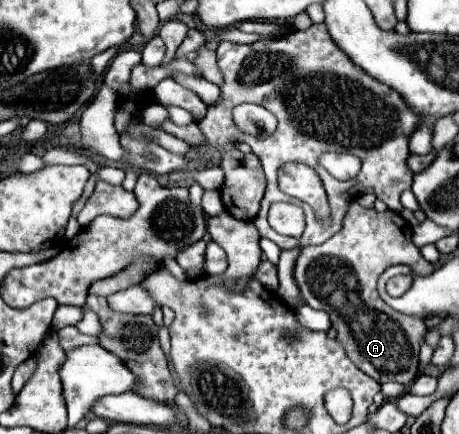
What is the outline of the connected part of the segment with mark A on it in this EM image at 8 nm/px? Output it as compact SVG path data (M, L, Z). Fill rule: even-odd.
M352 201L342 229L326 243L300 249L294 265L294 279L306 305L324 309L330 315L336 339L344 345L348 357L366 375L380 385L388 381L412 383L418 371L420 343L426 335L426 325L420 317L410 317L388 307L378 291L378 277L390 265L406 264L414 275L429 275L434 266L420 255L420 249L412 243L412 227L396 211L378 213L366 209L358 201Z

